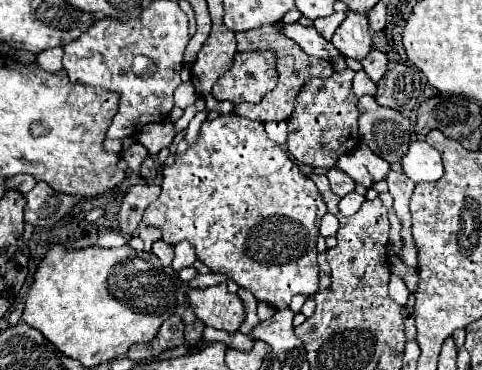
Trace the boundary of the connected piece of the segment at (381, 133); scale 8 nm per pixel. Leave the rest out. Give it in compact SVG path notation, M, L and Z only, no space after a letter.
M370 95L358 99L358 111L362 141L388 163L400 161L408 151L412 133L410 121L400 111L378 105Z

